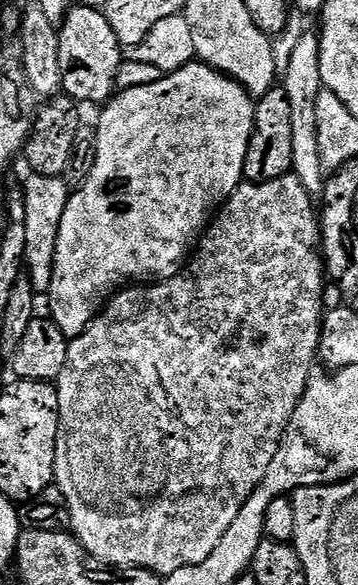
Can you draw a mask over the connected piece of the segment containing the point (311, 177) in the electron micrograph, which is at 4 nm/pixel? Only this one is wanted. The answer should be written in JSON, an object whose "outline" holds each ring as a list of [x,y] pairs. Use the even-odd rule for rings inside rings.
{"outline":[[[305,32],[296,49],[289,56],[287,62],[287,82],[285,88],[288,99],[292,103],[292,123],[294,125],[293,172],[303,180],[303,186],[312,195],[318,194],[325,185],[325,170],[319,158],[319,143],[315,134],[315,100],[319,98],[324,88],[323,76],[319,70],[319,40],[320,38]],[[324,176],[324,177],[323,177]]]}

